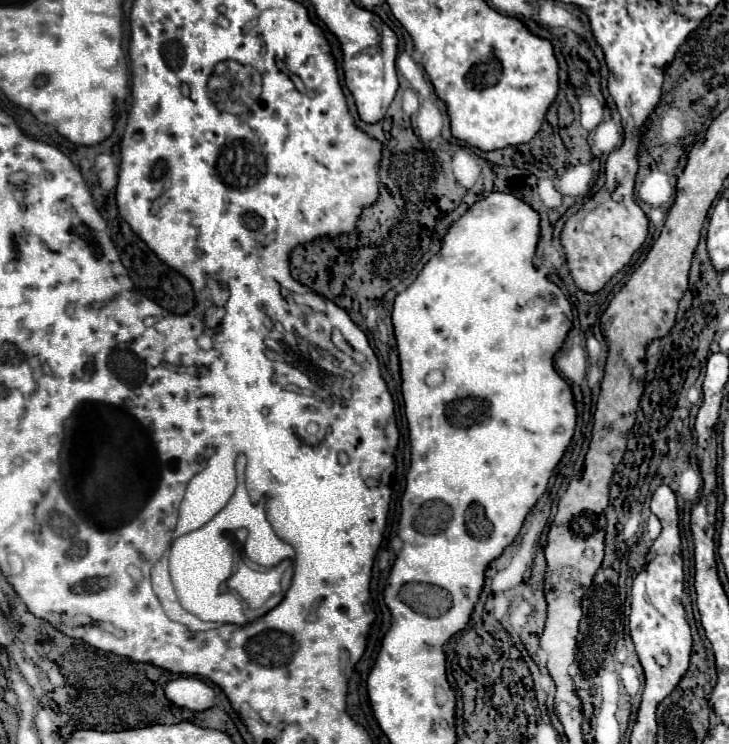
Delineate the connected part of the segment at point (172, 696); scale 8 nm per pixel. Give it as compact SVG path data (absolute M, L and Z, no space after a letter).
M177 678L165 686L165 696L181 708L207 710L213 706L215 692L209 684L199 678Z

